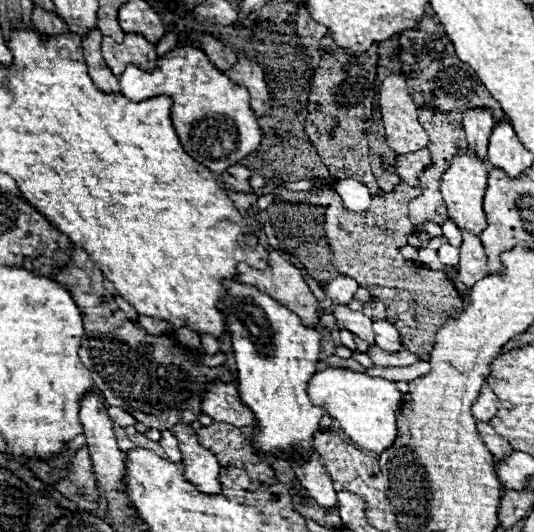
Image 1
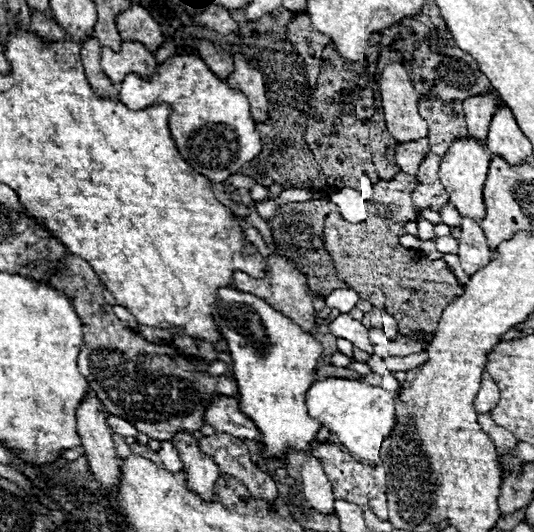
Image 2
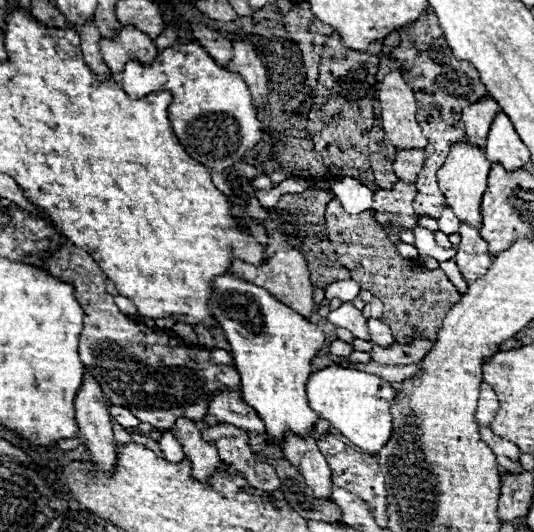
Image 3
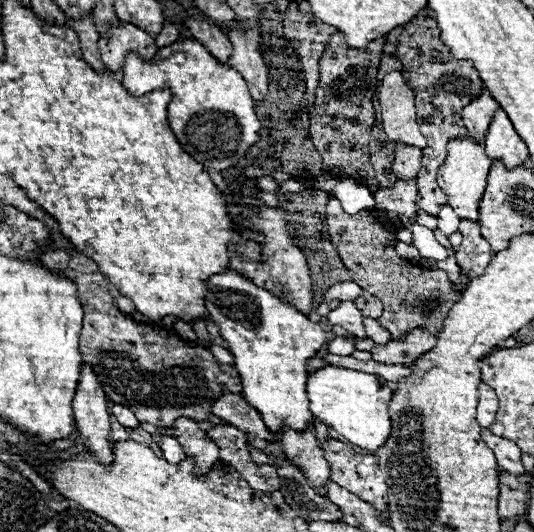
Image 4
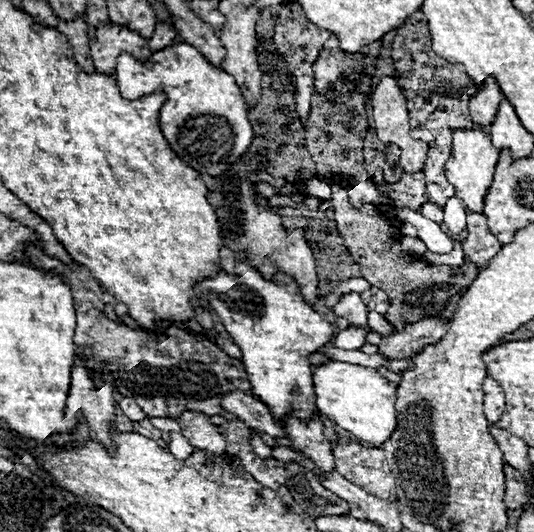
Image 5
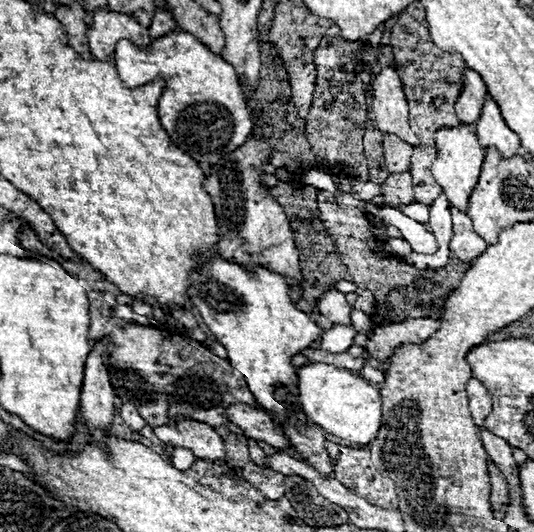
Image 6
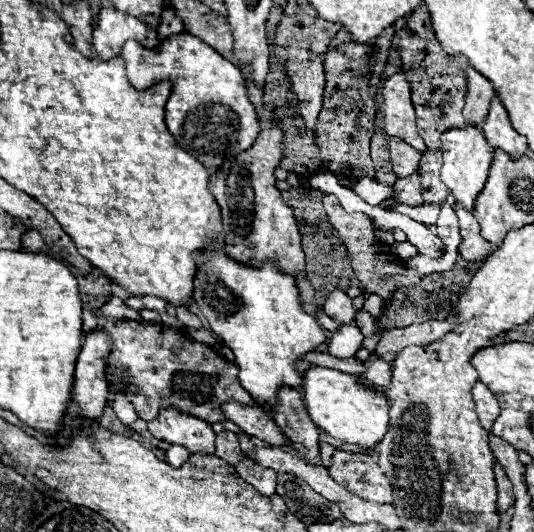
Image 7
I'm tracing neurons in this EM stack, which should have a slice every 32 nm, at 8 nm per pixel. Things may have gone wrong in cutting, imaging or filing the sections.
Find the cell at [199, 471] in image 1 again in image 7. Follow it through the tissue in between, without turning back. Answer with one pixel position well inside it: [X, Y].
[173, 426]

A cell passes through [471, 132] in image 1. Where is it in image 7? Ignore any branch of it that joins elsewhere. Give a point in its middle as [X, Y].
[480, 92]

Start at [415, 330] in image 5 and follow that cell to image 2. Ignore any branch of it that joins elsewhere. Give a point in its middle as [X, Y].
[405, 347]

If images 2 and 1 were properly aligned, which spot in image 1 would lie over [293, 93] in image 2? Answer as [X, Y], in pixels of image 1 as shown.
[294, 83]

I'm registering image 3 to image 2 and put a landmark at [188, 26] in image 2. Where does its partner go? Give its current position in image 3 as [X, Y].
[189, 16]

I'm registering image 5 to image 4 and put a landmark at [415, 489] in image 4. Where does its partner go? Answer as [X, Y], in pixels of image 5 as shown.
[422, 483]

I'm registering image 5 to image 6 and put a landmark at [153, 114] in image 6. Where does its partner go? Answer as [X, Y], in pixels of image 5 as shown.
[153, 124]

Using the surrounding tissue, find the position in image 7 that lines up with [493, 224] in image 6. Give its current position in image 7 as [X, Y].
[500, 228]

